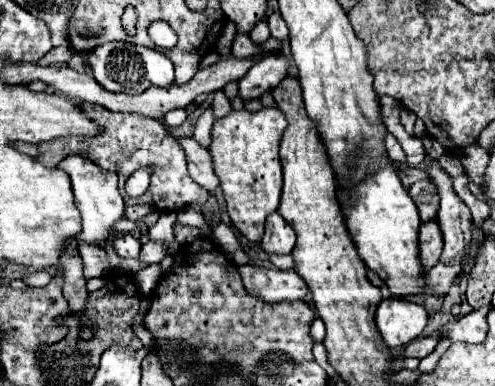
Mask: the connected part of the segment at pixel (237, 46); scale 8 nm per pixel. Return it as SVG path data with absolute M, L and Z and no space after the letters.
M236 33L231 53L236 58L245 58L252 55L261 54L261 49L253 43L249 35Z

